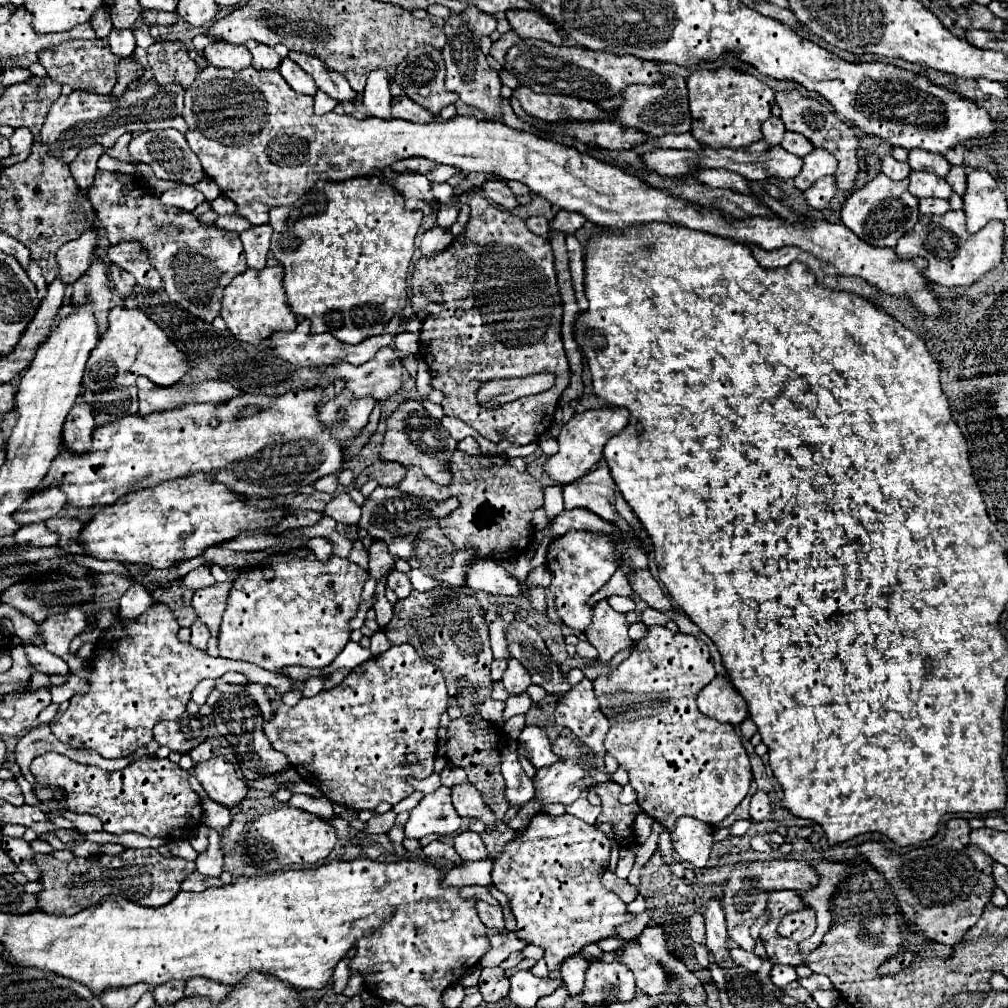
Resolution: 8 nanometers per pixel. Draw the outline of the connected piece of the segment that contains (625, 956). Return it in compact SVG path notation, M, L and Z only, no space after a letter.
M628 941L624 949L616 951L618 961L624 963L636 975L636 985L646 995L660 995L668 989L670 973L656 961L642 953L636 941Z

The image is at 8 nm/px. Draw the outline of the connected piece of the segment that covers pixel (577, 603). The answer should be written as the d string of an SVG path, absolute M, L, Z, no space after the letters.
M568 531L566 535L554 539L548 547L548 569L552 571L552 583L550 589L556 597L556 609L560 613L560 619L574 631L584 631L592 621L592 607L588 607L588 597L592 597L600 587L608 583L612 573L616 571L616 559L614 553L626 549L626 539L616 531L618 541L614 537L596 535L588 531Z

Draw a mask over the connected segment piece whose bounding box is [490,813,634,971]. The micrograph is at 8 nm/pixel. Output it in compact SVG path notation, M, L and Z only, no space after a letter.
M536 813L530 823L516 833L516 837L492 859L492 885L510 899L512 913L516 917L516 935L530 945L538 945L546 951L544 959L548 969L558 969L562 961L570 955L582 951L582 947L596 943L604 937L612 937L614 929L630 921L634 915L626 913L626 903L602 885L602 875L608 869L610 861L610 839L598 829L592 827L574 815L548 815Z

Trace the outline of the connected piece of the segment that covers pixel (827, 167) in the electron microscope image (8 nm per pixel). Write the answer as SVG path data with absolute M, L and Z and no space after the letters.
M814 149L802 165L800 175L794 179L794 187L804 191L806 187L810 187L816 179L822 179L826 175L834 175L836 173L836 159L824 151L824 149Z

